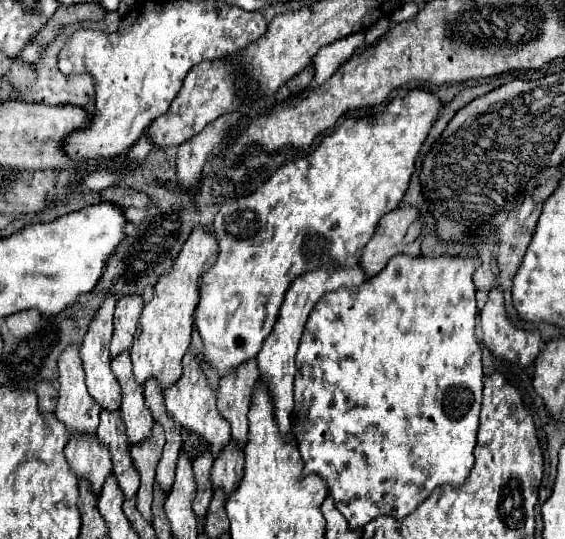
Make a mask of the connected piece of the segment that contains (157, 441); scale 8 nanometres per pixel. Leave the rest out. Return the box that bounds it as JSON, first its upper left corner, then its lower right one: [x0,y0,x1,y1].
[130,422,164,520]

